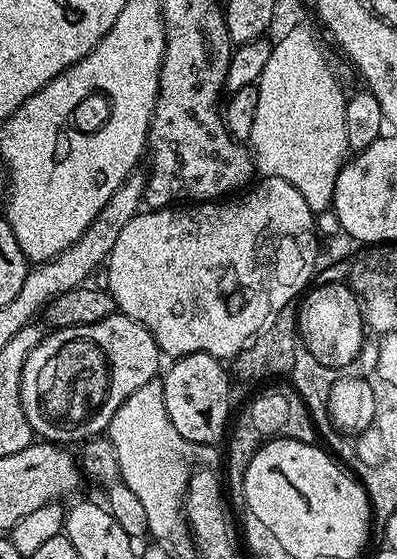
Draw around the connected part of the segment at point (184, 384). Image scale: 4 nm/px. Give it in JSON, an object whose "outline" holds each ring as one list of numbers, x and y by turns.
{"outline":[[188,354,182,358,176,359,172,363,173,367,169,371,164,371,163,377,160,379,163,384,163,400,167,404,167,416,171,420,171,424,175,424,175,428,179,432,179,436,183,436,183,440,194,442,196,446,216,447,216,442,226,437,227,427,231,422,231,414,229,418,229,382,230,375,223,367,222,359,211,356,210,354]]}

